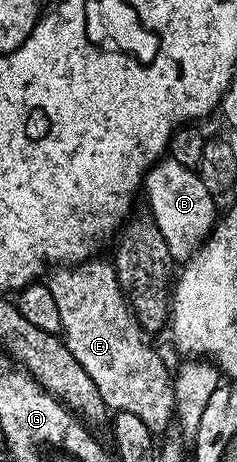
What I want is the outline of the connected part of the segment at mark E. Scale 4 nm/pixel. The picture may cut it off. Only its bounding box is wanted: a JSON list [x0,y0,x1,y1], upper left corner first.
[46,259,175,434]

